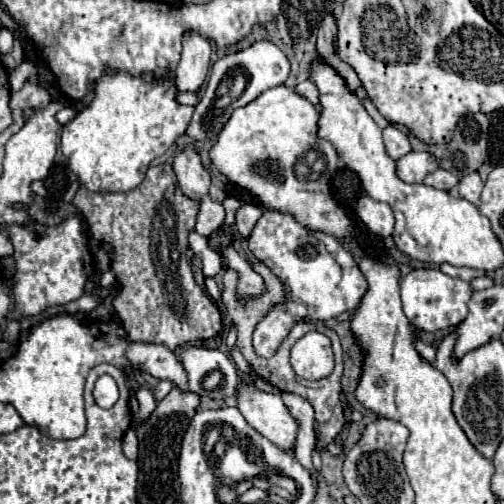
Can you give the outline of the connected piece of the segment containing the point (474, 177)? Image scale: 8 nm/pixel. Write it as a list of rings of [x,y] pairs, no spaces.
[[[476,171],[464,175],[464,177],[460,179],[460,183],[458,183],[460,197],[464,197],[466,201],[470,201],[470,203],[474,203],[474,205],[478,205],[478,201],[480,201],[482,187],[484,187],[484,183],[482,183],[482,179],[480,179],[480,175],[478,175]]]

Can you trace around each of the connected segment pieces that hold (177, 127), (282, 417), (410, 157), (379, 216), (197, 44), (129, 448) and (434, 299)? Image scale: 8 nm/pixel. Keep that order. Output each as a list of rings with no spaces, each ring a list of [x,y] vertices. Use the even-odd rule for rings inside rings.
[[[128,73],[104,75],[96,81],[92,103],[84,111],[80,111],[68,125],[64,125],[60,147],[62,153],[66,153],[68,157],[70,169],[86,189],[96,193],[130,191],[142,183],[148,165],[156,157],[164,155],[170,149],[170,145],[174,145],[174,141],[186,133],[192,113],[194,107],[182,107],[176,101],[174,75],[164,79],[156,79],[148,75],[132,77]]]
[[[234,347],[232,351],[232,359],[240,371],[240,389],[236,393],[236,407],[242,413],[242,417],[248,421],[250,427],[254,427],[260,435],[264,435],[266,439],[270,439],[272,443],[276,443],[282,449],[294,449],[294,441],[296,441],[296,421],[292,419],[292,415],[288,413],[284,401],[280,395],[274,393],[264,393],[256,387],[256,379],[258,375],[254,373],[254,369],[248,365],[248,361],[238,353],[238,349]]]
[[[410,151],[408,155],[400,157],[396,161],[396,175],[404,183],[422,183],[428,173],[432,173],[438,167],[434,155],[430,153],[418,153]]]
[[[362,197],[356,205],[356,213],[376,235],[390,237],[394,233],[394,213],[388,203],[374,201],[372,197]]]
[[[196,33],[184,35],[184,51],[176,69],[176,87],[180,93],[200,93],[210,69],[210,41]]]
[[[128,429],[124,435],[124,455],[128,459],[138,459],[138,437],[134,429]]]
[[[414,269],[410,271],[402,283],[402,305],[404,315],[408,321],[422,331],[442,331],[442,329],[454,329],[462,323],[462,319],[468,313],[468,301],[472,297],[470,285],[462,279],[452,279],[444,275],[440,269]]]

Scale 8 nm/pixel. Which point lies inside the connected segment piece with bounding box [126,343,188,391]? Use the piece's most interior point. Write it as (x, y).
(159, 361)

